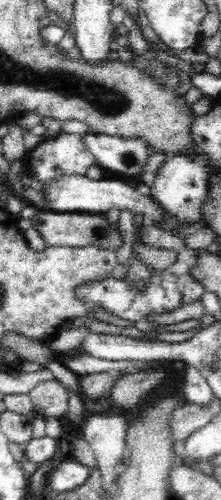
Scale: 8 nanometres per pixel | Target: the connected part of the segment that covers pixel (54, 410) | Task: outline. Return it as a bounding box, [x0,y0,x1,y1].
[28,379,68,418]

